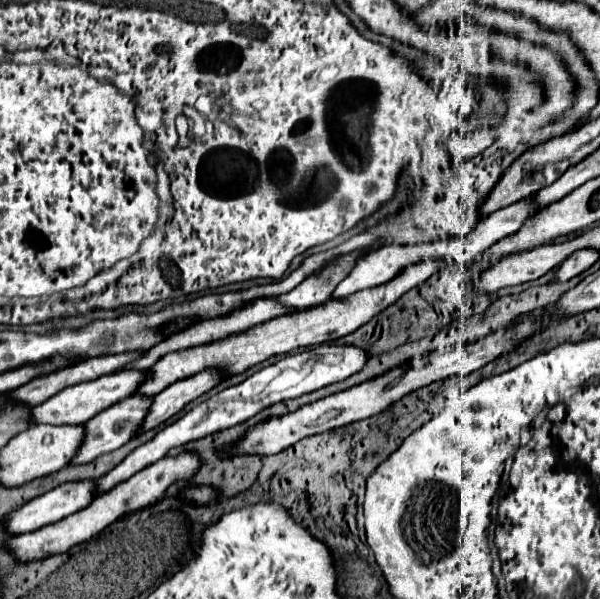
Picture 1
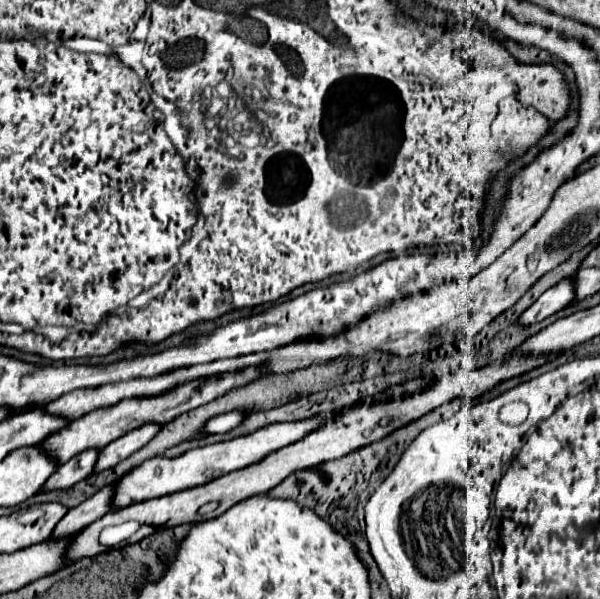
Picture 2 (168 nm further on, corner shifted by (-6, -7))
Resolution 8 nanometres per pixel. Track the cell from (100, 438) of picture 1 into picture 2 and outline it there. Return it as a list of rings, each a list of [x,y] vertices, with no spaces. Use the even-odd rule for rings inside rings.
[[[85,450],[85,452],[77,454],[77,458],[71,458],[69,462],[61,464],[61,466],[57,468],[57,472],[45,482],[43,490],[69,488],[69,486],[77,484],[79,480],[85,480],[87,476],[91,476],[99,452],[101,452],[101,450],[89,450],[89,452]]]

